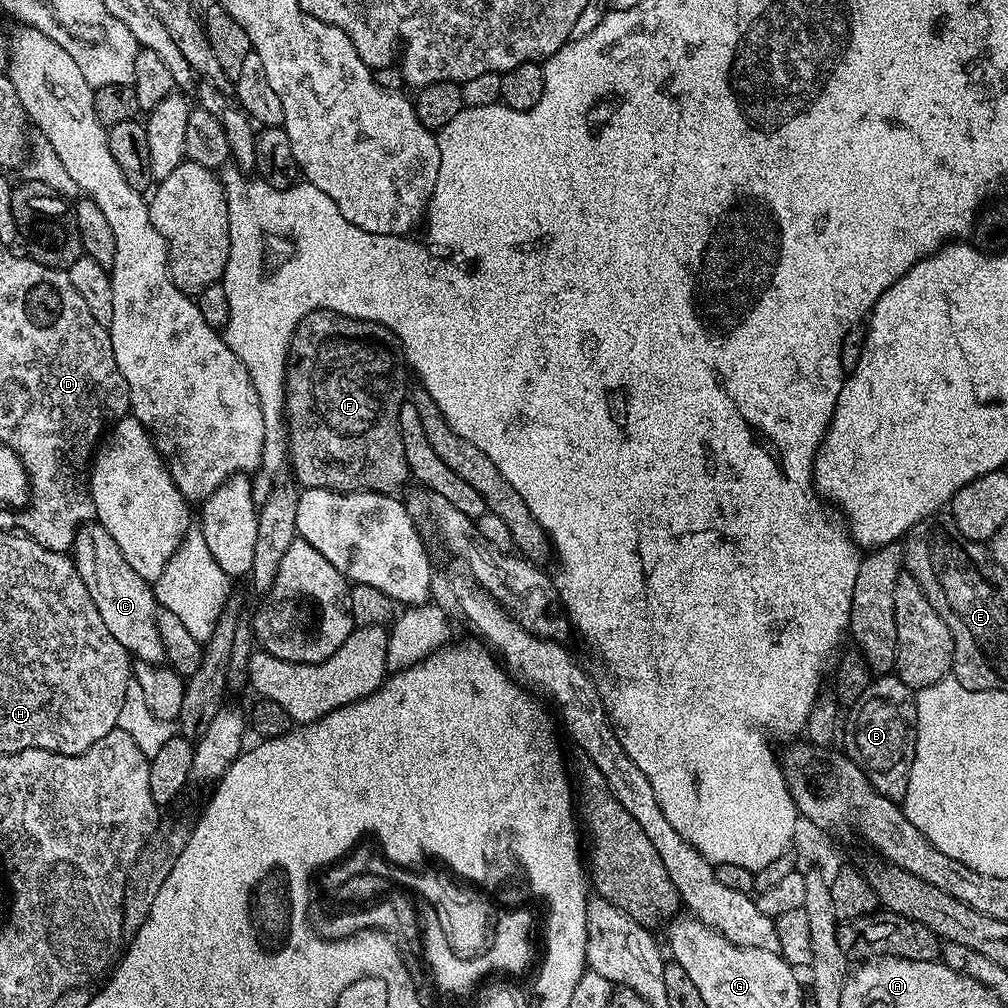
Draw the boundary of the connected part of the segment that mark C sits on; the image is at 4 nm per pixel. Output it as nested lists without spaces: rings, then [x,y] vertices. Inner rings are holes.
[[[99,522],[84,524],[76,532],[76,541],[70,549],[71,559],[76,565],[82,582],[86,582],[86,590],[90,590],[90,598],[94,606],[98,606],[98,614],[102,614],[102,622],[110,629],[110,634],[122,642],[129,654],[146,664],[164,664],[166,657],[162,638],[158,634],[156,613],[158,605],[153,585],[126,562],[122,550],[118,550],[118,542]]]

